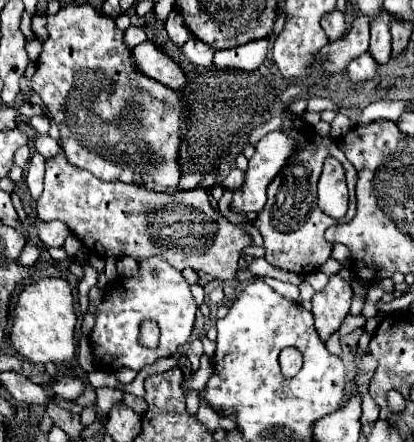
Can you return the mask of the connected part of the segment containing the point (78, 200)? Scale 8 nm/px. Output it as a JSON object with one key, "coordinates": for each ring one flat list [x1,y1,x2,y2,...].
{"coordinates":[[60,139,58,143,60,143,60,154,46,160,44,192,42,192,42,196,36,200,36,212,38,212,38,218,40,218,40,220,44,220,44,222,50,222,50,220,60,220,60,222,64,222,64,224,70,228,70,232,72,232,92,254,96,254,96,256,100,256,100,258,108,258,108,256,112,256,112,258,130,256,130,258,134,258,136,262,144,262,144,260,148,260,148,258,160,256,160,258,164,258,170,266,174,266,176,270,194,268,194,270,206,272,208,276,212,276,212,278,216,278,216,280,232,280,232,278,236,276,238,260,240,260,244,248,252,244,252,240,250,240,250,236,248,236,246,230,242,230,242,228,230,224,230,222,212,206,212,202,210,202,210,192,208,192,206,188,194,188,194,190,186,190,186,192,178,192,178,194,166,194,166,192,150,192,150,190,146,190,144,186,132,186,132,184,122,184,122,182,104,182,104,180,98,180,94,174,88,174,86,170,76,170,72,164,68,164,68,160,64,158]]}

